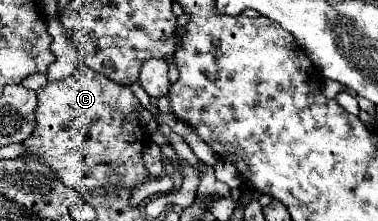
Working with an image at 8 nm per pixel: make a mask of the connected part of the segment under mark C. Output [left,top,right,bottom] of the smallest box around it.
[22,65,150,193]

